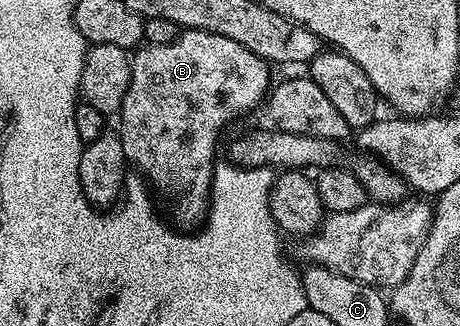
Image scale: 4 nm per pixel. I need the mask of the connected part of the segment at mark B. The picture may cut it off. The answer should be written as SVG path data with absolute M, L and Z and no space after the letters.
M182 29L177 39L172 43L164 43L163 45L143 44L141 48L133 54L130 63L128 91L124 95L121 110L116 117L116 120L118 120L116 132L120 143L124 143L124 155L126 156L127 162L129 162L133 168L135 165L135 167L139 169L135 170L137 170L155 190L158 188L159 191L170 200L170 213L174 216L172 221L175 226L190 231L203 224L204 218L210 208L210 191L214 184L214 171L216 168L214 156L218 153L218 136L221 135L222 128L224 128L229 121L234 121L237 117L244 116L245 113L256 108L261 101L263 104L263 102L267 100L268 94L272 88L270 69L271 66L268 62L257 57L252 51L248 51L248 47L240 47L240 43L236 43L232 39L224 39L224 35L216 35L215 33L200 31L199 29Z

